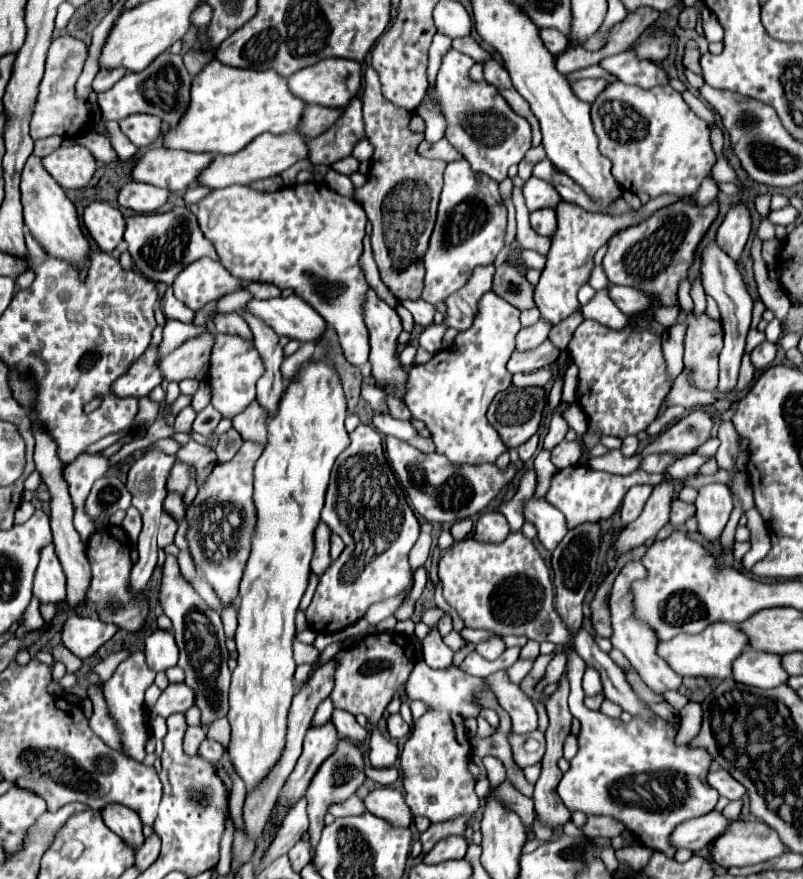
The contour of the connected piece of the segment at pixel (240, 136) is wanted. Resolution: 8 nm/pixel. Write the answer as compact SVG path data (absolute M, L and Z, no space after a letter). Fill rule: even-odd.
M215 57L195 75L191 83L191 99L189 107L179 119L175 127L169 127L163 133L163 147L177 149L177 151L193 151L193 153L211 153L211 155L231 155L241 151L247 143L251 143L257 135L269 131L273 135L289 133L301 121L301 113L305 103L295 95L289 95L287 81L281 79L275 71L249 71L237 69L219 63Z

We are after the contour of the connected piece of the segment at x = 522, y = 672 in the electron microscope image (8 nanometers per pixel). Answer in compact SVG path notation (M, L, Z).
M519 659L513 667L509 667L507 669L507 675L509 675L509 681L511 683L515 683L515 685L519 685L521 683L521 679L531 671L531 667L533 667L533 661L531 659Z

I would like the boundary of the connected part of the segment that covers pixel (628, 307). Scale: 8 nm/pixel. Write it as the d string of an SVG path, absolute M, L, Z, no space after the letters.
M613 285L611 287L611 299L615 301L615 305L625 313L631 315L635 311L643 311L649 307L651 297L635 287L623 287L623 285Z

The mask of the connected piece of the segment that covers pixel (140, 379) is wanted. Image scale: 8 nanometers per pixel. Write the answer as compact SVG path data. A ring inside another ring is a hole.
M149 347L131 367L125 375L121 375L113 385L111 393L125 399L125 397L135 397L141 399L145 397L153 387L161 385L161 373L157 371L157 347Z

